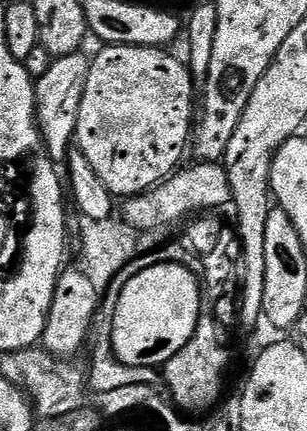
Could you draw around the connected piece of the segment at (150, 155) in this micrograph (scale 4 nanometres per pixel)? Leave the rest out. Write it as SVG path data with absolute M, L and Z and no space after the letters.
M104 45L101 53L91 58L88 66L88 78L86 79L86 91L83 92L82 107L78 113L78 127L76 128L75 144L82 151L82 155L86 155L86 159L90 163L90 167L94 167L98 177L102 179L102 183L106 183L106 187L117 199L129 199L137 194L145 193L151 190L153 186L160 184L165 179L171 177L181 164L180 156L184 153L184 148L189 148L190 134L194 129L194 105L192 109L192 89L194 90L194 82L192 75L188 71L187 64L183 60L180 61L176 57L171 57L168 51L157 47L138 47L137 45Z

